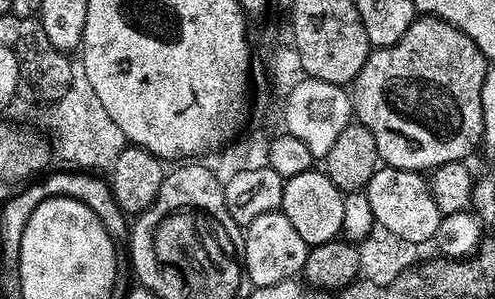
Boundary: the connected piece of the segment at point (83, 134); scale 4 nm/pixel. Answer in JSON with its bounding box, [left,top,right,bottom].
[48,58,127,170]

